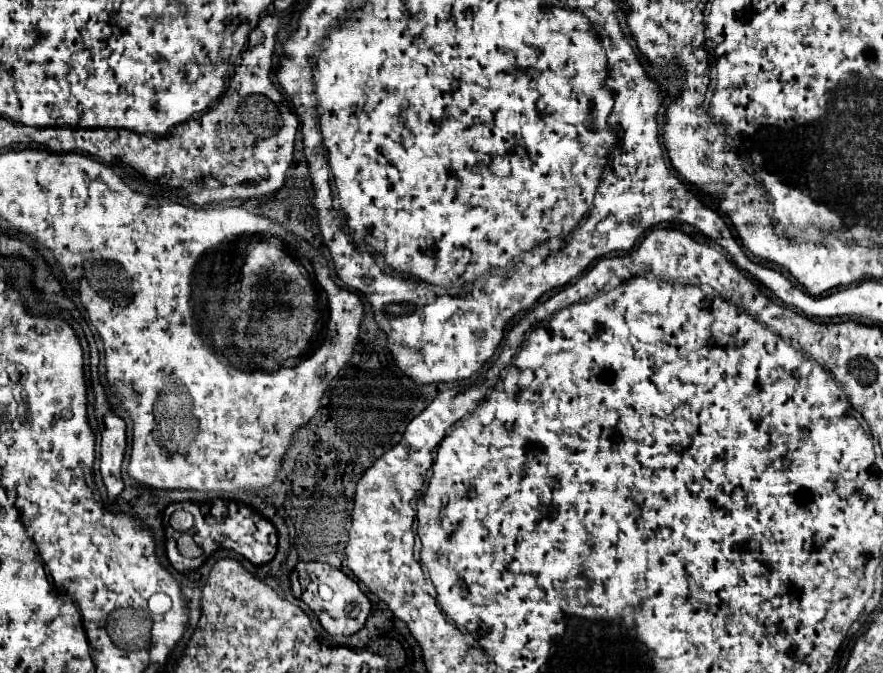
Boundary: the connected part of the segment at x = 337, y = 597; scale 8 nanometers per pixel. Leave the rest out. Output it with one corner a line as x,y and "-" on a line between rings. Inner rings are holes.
300,561
296,565
296,571
298,571
298,577
300,577
300,585
302,585
302,597
300,599
318,615
322,627
330,635
354,635
364,627
364,623
366,623
368,615
370,615
370,601
368,601
368,597
362,593
362,589
358,587
358,583
352,577
348,577
346,573
342,573
340,569
336,569
336,567
328,565
328,563
316,561
-
348,603
360,605
362,611
360,611
360,615
356,619
346,617
344,607

